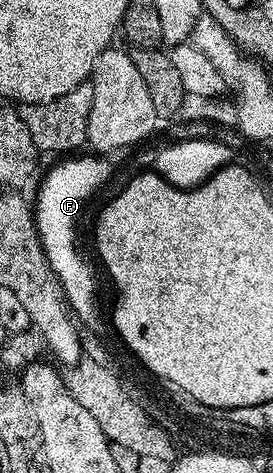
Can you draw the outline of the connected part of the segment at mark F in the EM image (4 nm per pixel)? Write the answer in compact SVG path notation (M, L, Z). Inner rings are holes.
M129 147L117 149L115 153L107 155L91 156L64 159L47 170L38 185L40 198L37 199L34 210L36 227L40 230L40 241L44 244L44 253L48 256L52 272L60 282L79 324L89 330L98 325L98 315L92 305L90 273L76 257L74 245L86 241L92 233L90 223L108 213L110 207L116 205L118 195L125 195L126 174L137 172L134 159L138 153L135 148ZM76 159L77 161L72 161Z

